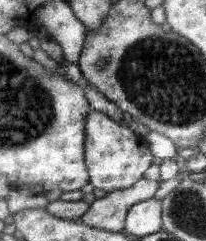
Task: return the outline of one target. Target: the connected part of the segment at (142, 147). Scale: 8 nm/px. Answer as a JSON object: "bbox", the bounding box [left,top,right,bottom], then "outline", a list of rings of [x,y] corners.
{"bbox":[84,108,152,194],"outline":[[[90,108],[88,120],[84,124],[84,134],[86,134],[86,138],[84,138],[84,162],[88,166],[90,184],[94,188],[104,190],[106,194],[132,188],[142,178],[146,168],[150,166],[152,154],[148,150],[148,142],[144,138],[134,136],[134,132],[128,130],[128,126],[124,122],[118,124],[112,118],[104,116],[102,112],[96,112]]]}

